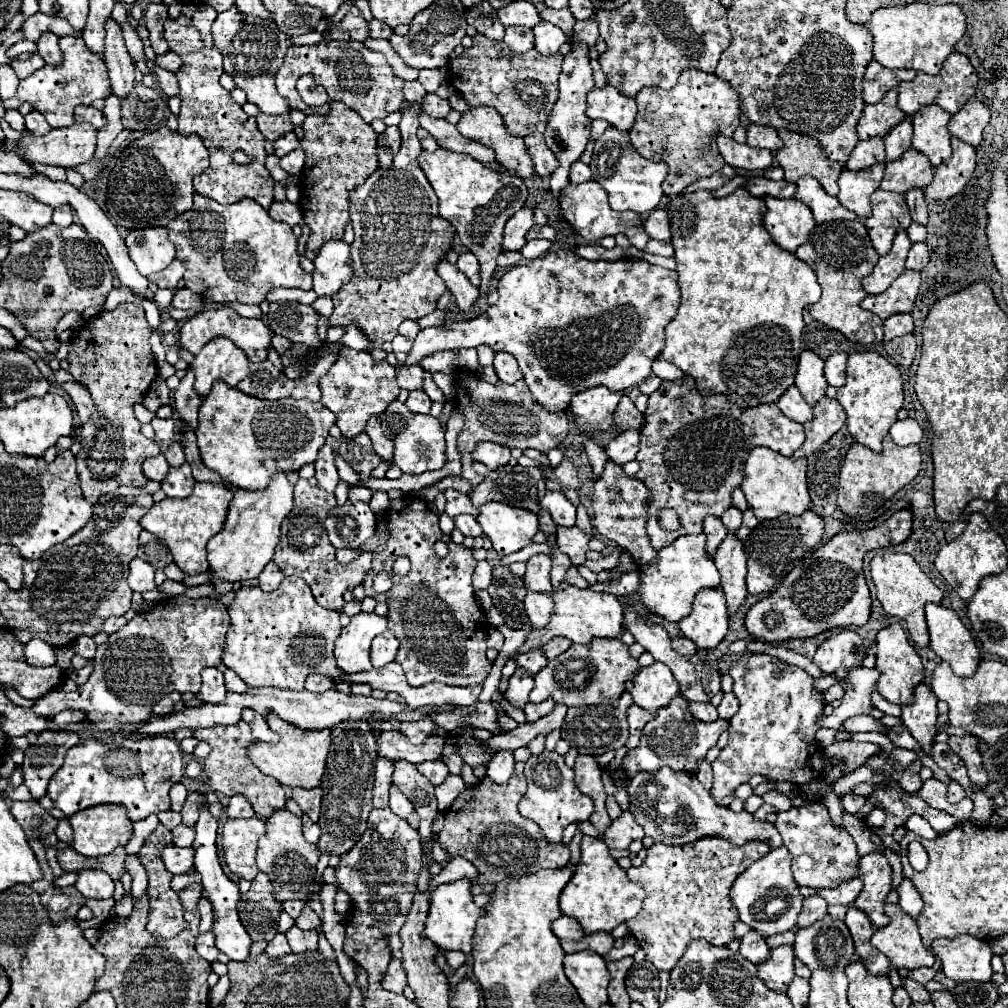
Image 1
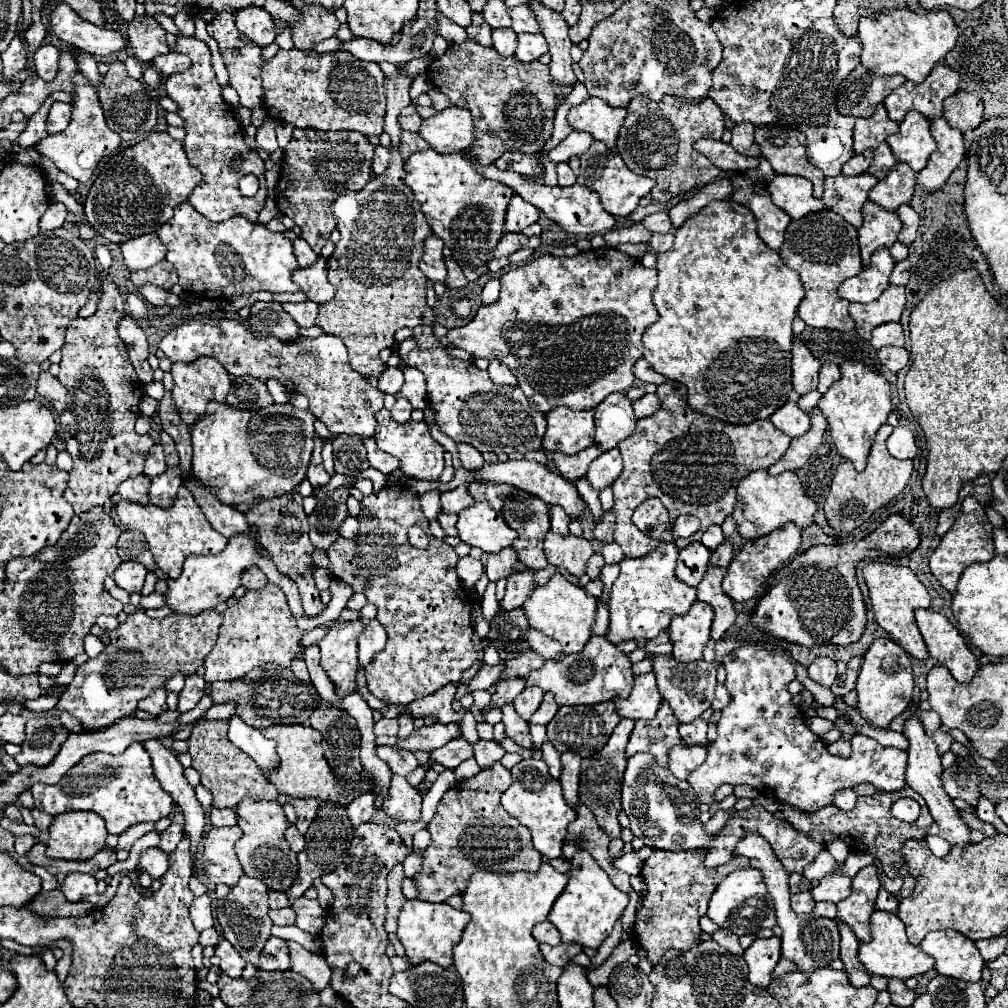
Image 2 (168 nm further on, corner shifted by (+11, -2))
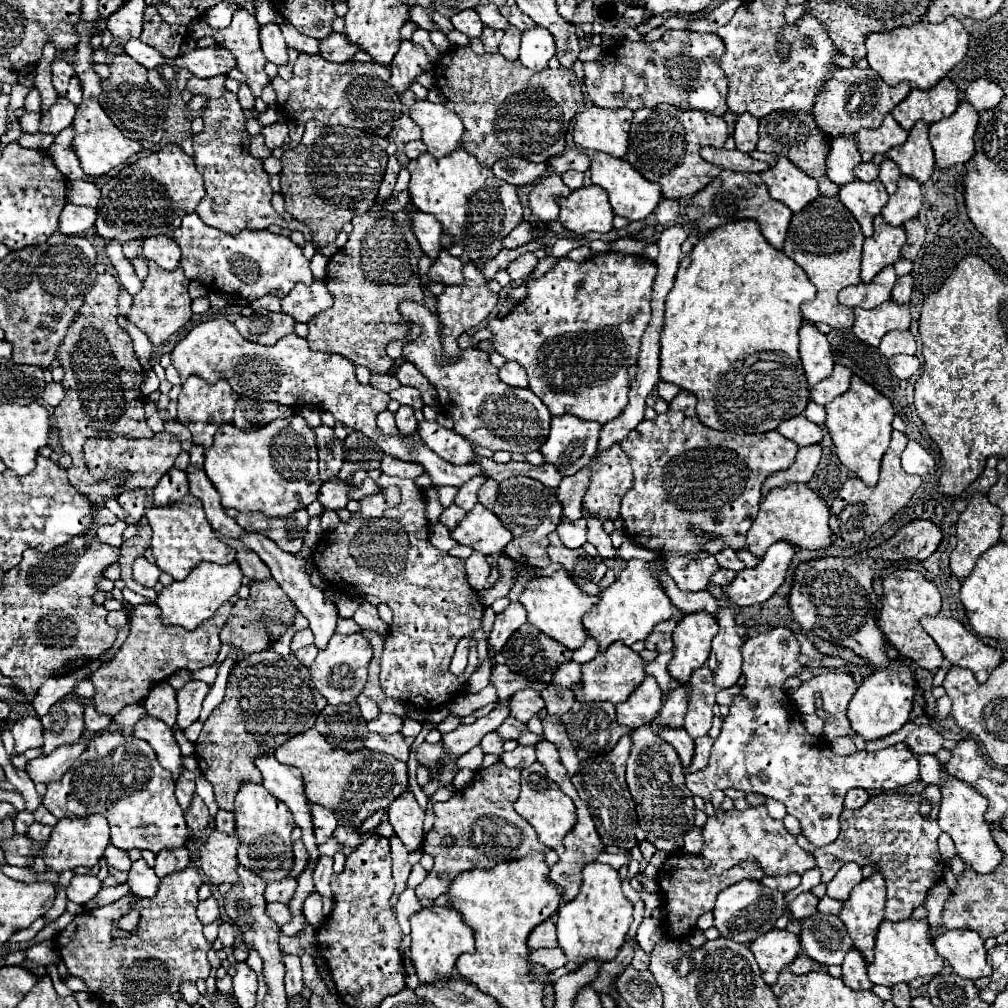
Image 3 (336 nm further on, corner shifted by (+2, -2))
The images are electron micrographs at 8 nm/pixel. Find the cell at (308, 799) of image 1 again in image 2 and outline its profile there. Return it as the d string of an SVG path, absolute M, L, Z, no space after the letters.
M287 797L287 801L295 807L297 817L299 817L297 819L297 829L305 835L307 827L311 825L317 811L321 809L321 801L317 801L317 799L295 799L295 797Z

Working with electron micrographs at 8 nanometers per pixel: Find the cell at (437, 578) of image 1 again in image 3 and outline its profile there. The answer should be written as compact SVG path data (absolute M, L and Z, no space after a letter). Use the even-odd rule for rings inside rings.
M380 475L376 481L382 489L374 495L364 497L360 503L360 511L352 515L348 523L340 523L334 531L324 531L322 539L318 541L318 547L314 551L314 563L316 567L326 575L328 583L346 595L376 595L382 603L386 603L392 613L394 621L390 625L390 633L384 643L382 659L380 659L380 687L386 697L398 699L406 705L420 707L424 711L438 709L446 705L470 679L470 675L476 671L478 655L476 655L476 641L474 631L480 629L484 605L480 603L478 593L468 585L464 575L464 559L452 557L446 551L436 549L430 543L428 533L428 519L426 519L426 497L410 479L400 477L388 477ZM384 487L398 487L400 489L400 505L388 507L384 497ZM462 637L470 639L470 657L468 667L462 675L452 675L448 665L454 655L454 649Z

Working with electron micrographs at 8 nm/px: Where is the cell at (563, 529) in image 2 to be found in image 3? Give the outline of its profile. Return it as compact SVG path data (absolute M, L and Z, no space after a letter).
M562 519L556 533L566 547L582 547L586 543L586 519L576 519L574 523L570 523L570 519Z

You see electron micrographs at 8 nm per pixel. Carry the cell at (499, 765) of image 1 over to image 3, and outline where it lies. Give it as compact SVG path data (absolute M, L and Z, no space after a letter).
M488 733L488 735L484 735L482 737L482 743L480 743L480 747L482 747L482 751L484 753L492 753L492 755L502 755L504 753L504 741L496 735L496 733Z

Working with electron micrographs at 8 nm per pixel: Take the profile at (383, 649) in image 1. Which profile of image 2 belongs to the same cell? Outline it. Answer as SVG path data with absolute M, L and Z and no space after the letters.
M361 619L361 623L365 625L365 629L359 635L359 663L367 665L373 655L385 647L387 633L377 619Z

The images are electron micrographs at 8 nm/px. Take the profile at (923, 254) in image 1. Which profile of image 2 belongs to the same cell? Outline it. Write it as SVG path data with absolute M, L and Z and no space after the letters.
M901 261L895 265L891 277L889 277L889 283L891 285L907 285L909 281L909 261Z

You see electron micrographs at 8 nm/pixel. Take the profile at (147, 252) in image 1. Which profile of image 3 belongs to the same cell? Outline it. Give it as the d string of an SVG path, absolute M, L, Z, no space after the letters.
M168 235L148 237L142 243L142 257L146 261L158 263L162 269L174 269L180 261L180 247Z

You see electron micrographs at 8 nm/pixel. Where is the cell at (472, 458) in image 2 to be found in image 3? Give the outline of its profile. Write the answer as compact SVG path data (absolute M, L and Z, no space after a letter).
M422 421L418 423L418 433L424 439L426 447L450 463L474 463L478 457L474 453L474 445L468 439L462 439L462 435L444 429L438 423Z

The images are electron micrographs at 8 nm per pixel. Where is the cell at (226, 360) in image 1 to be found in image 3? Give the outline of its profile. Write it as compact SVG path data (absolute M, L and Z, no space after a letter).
M190 375L182 385L182 393L178 397L178 421L192 431L192 441L202 447L210 447L214 433L220 423L232 421L232 413L236 407L234 391L228 379L218 379L218 383L210 385L198 375Z

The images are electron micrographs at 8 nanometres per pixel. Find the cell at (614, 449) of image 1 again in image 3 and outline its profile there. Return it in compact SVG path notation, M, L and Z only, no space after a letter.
M620 445L610 447L596 463L590 487L584 495L582 507L600 519L616 519L620 501L632 485L632 469Z

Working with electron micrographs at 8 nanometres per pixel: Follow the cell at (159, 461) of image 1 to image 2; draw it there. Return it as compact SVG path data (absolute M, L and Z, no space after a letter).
M137 475L125 483L121 483L121 487L117 487L117 491L111 497L111 505L117 505L119 501L129 501L129 503L137 503L137 505L147 505L147 489L149 489L151 479L145 479L143 475Z

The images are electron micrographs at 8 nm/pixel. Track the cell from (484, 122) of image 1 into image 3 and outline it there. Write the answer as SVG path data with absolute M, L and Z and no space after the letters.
M426 99L408 109L410 117L422 127L422 141L434 157L446 157L462 149L462 119L444 105L434 105Z

